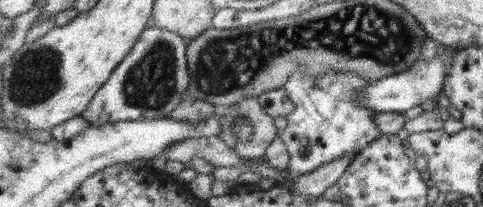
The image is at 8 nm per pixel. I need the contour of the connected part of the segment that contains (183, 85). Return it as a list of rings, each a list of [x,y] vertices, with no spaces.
[[[152,23],[141,34],[140,41],[125,61],[93,97],[88,109],[80,115],[91,122],[91,125],[99,127],[119,121],[168,119],[187,96],[189,85],[192,84],[187,58],[188,41],[184,36]]]

